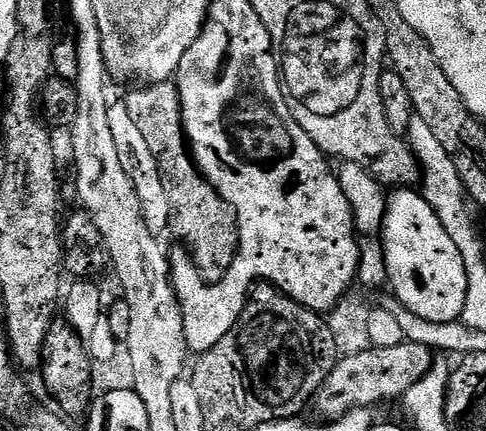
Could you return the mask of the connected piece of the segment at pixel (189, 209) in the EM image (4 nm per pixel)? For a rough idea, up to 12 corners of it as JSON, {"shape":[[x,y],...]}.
{"shape":[[179,85],[129,90],[128,122],[203,277],[239,248],[231,204],[196,169]]}

